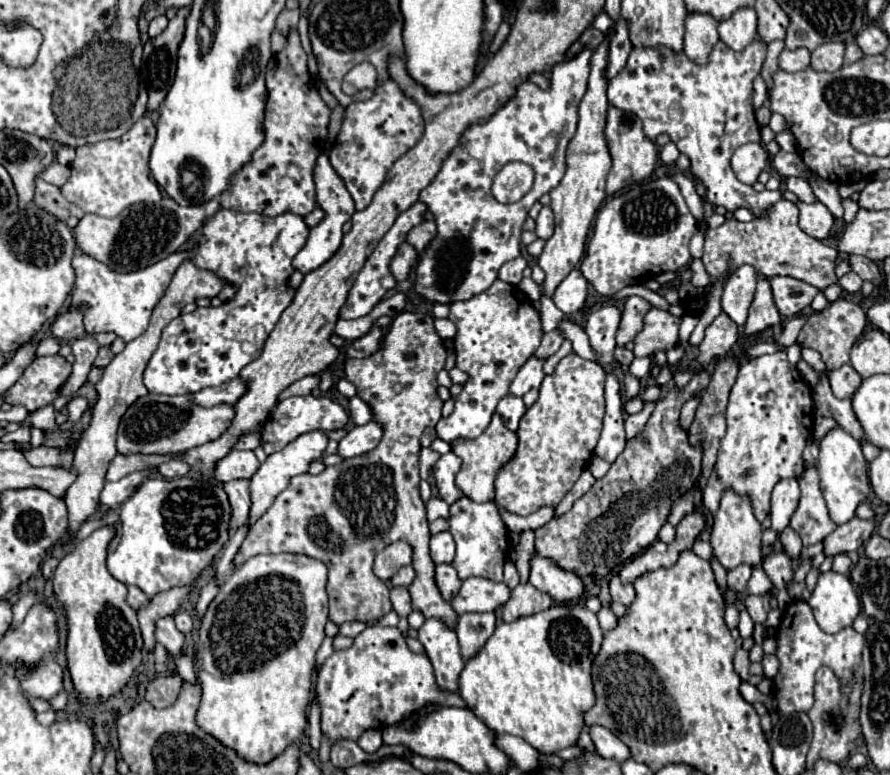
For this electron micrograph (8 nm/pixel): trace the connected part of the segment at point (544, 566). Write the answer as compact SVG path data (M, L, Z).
M533 556L529 582L537 590L547 592L557 604L577 604L585 596L583 580L573 572L561 570L555 562L547 558Z

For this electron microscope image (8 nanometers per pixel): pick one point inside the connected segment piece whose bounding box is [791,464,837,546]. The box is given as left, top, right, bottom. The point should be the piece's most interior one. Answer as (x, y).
(811, 521)

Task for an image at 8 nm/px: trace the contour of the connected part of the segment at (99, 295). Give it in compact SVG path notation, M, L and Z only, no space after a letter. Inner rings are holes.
M181 250L147 268L119 274L119 272L109 270L103 262L87 254L77 254L73 258L77 280L71 292L71 306L83 310L83 322L89 334L91 332L93 334L95 332L115 332L123 340L133 340L139 334L143 334L143 330L147 330L151 312L155 304L163 298L175 270L185 260L193 260L193 258L195 258L193 250Z

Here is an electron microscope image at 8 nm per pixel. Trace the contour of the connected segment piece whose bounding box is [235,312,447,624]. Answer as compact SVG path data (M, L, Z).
M401 312L393 318L387 334L383 336L385 340L385 346L381 350L377 350L371 358L363 358L363 360L355 360L355 358L349 358L345 362L345 378L355 384L357 388L357 396L363 398L371 410L373 410L373 420L381 422L383 428L385 428L385 434L379 442L379 446L363 456L355 456L355 458L347 458L343 460L341 464L335 464L335 466L327 466L321 474L313 476L309 472L305 474L299 474L295 478L291 478L289 486L277 494L275 502L271 504L271 508L255 522L255 526L251 526L249 534L245 536L237 556L235 556L235 562L243 564L247 558L255 556L255 554L279 554L279 552L295 552L295 554L305 554L311 556L311 558L319 558L321 562L325 562L329 566L329 582L327 582L327 594L329 594L329 618L335 622L335 624L343 624L343 622L351 622L351 620L359 620L359 622L375 622L379 616L387 614L391 610L391 602L389 602L389 588L385 582L381 582L375 574L373 574L373 552L379 552L383 550L385 546L389 546L391 542L399 540L399 538L429 538L431 532L429 532L429 522L427 522L427 510L425 510L425 504L419 496L419 450L421 450L421 434L427 426L435 426L439 420L441 420L441 406L443 406L443 400L439 398L437 394L437 374L443 370L445 366L445 360L447 360L447 350L443 346L443 338L437 334L435 326L433 326L433 316L429 314L419 314L419 312Z

